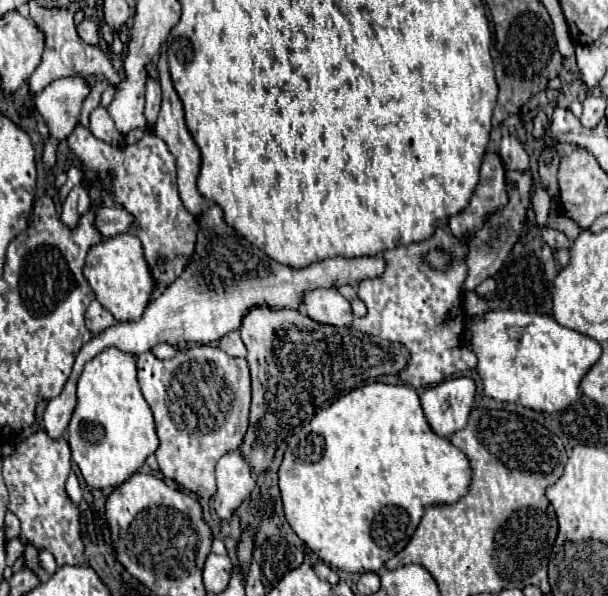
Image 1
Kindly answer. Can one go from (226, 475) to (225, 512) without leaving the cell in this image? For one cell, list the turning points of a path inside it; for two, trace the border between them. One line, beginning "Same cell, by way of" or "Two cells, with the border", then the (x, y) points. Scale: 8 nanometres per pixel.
Same cell, by way of (226, 493)

